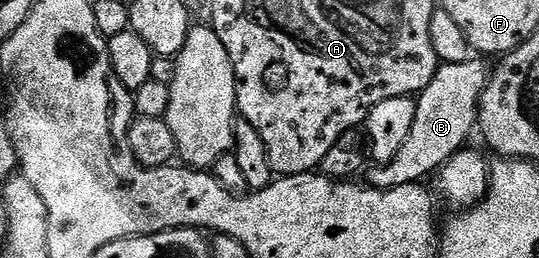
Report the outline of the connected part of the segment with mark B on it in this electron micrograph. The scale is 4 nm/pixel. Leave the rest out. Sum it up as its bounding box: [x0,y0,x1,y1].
[367,58,490,188]

